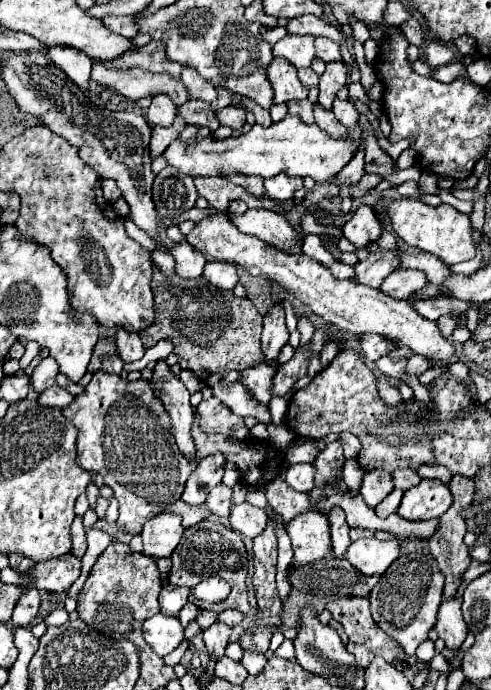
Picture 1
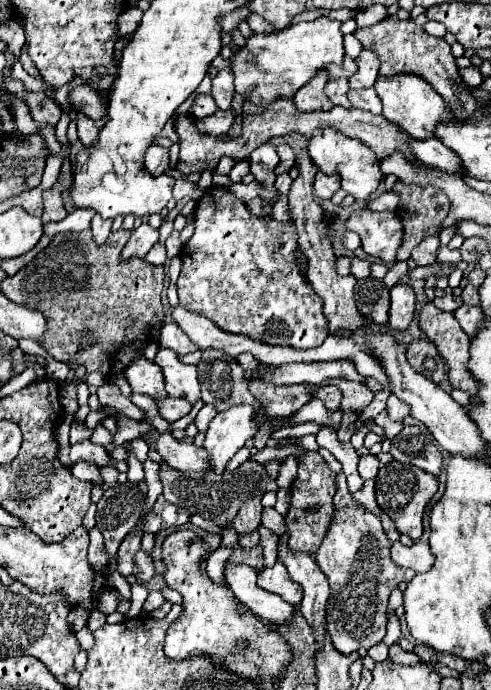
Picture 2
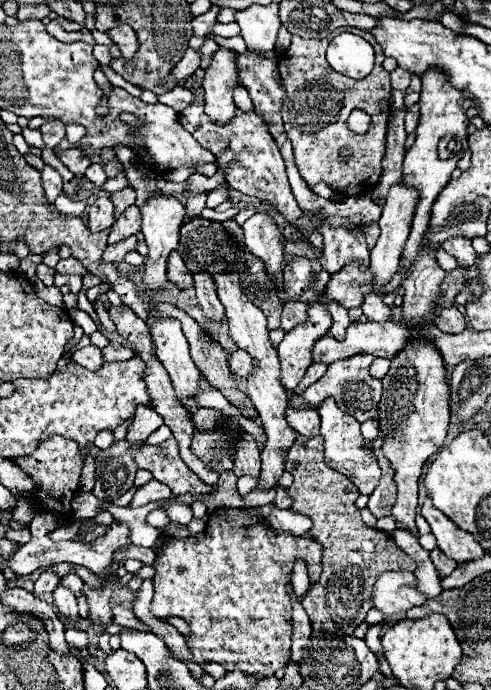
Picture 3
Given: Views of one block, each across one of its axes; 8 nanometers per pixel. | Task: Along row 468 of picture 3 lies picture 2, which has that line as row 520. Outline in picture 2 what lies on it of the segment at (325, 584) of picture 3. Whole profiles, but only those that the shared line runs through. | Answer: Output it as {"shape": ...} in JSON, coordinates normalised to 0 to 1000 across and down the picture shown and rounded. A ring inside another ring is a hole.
{"shape":[[[623,655],[607,667],[607,690],[591,704],[591,739],[582,745],[582,762],[591,768],[587,794],[595,800],[627,800],[640,806],[672,768],[680,745],[680,713],[684,713],[684,687],[668,678],[660,664],[648,655]]]}

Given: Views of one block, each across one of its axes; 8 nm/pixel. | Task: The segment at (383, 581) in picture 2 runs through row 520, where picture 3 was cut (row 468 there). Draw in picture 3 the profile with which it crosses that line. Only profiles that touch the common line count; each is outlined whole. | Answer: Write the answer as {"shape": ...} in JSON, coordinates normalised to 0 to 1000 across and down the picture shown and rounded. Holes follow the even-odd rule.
{"shape":[[[664,580],[656,583],[656,588],[648,591],[648,600],[656,606],[656,617],[652,617],[652,632],[660,635],[660,661],[664,661],[664,672],[709,690],[717,696],[717,701],[725,701],[725,707],[733,710],[733,716],[754,719],[770,699],[774,699],[774,675],[770,667],[760,658],[752,646],[741,642],[741,635],[733,629],[733,612],[709,600],[701,600],[697,594],[688,594],[680,580]]]}

